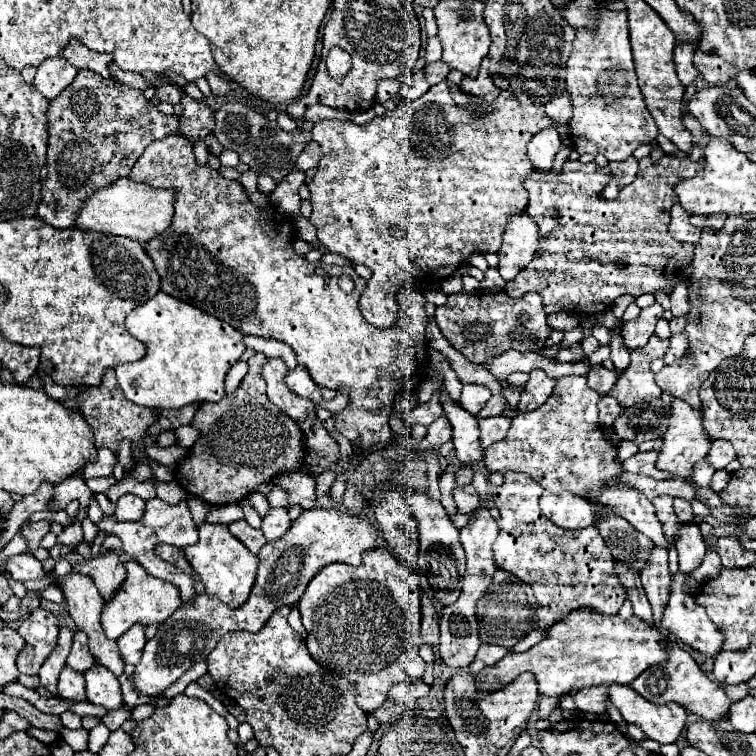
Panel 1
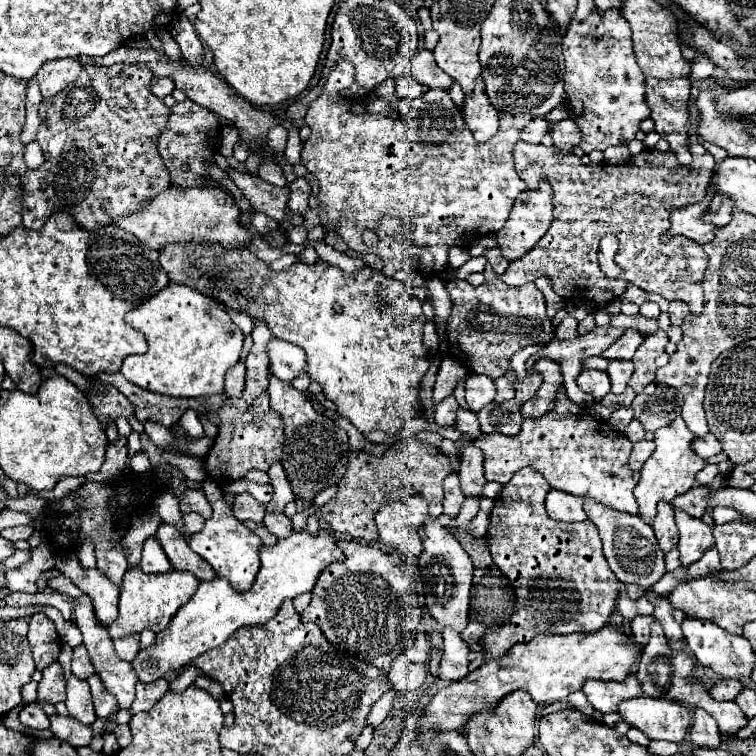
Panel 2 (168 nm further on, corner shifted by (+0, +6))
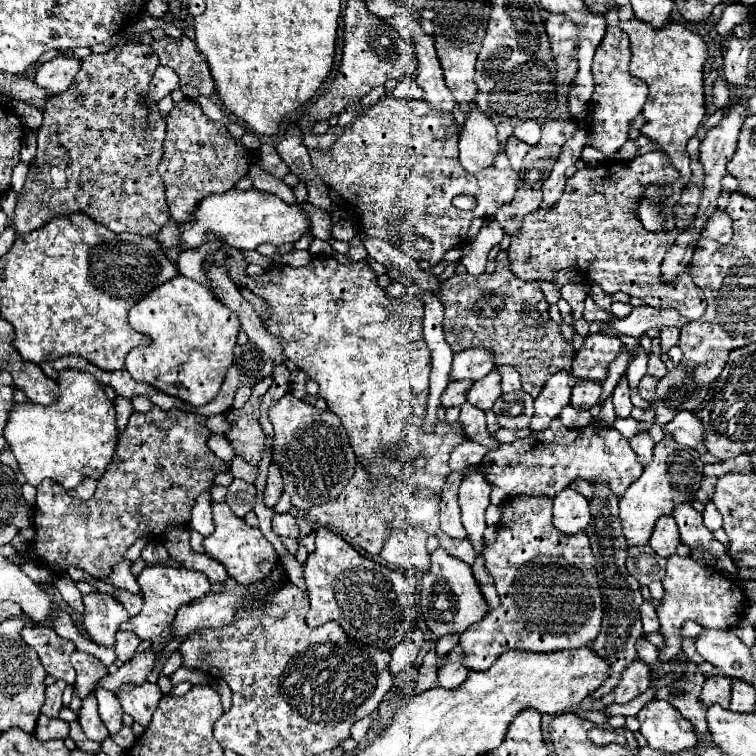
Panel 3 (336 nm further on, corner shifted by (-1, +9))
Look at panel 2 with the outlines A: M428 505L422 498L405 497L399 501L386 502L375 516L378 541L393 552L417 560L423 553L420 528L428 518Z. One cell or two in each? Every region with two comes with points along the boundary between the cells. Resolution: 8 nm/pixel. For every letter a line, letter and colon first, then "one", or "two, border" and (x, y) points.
A: one

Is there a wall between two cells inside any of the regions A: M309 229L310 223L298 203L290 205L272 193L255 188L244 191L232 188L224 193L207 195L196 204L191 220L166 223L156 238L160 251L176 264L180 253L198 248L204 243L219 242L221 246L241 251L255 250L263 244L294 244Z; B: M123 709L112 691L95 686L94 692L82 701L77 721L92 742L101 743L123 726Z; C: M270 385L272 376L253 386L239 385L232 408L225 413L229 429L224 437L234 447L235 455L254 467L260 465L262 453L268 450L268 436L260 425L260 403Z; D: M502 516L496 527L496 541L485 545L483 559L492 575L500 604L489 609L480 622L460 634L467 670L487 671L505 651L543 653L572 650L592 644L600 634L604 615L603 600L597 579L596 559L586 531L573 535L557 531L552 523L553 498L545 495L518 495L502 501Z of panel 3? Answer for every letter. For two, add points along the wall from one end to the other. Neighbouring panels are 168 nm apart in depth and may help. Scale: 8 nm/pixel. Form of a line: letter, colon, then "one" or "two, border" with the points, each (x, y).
A: two, border (175, 222), (176, 228), (179, 231), (177, 242), (171, 247), (159, 244)
B: two, border (93, 693), (96, 699), (99, 718), (110, 735)
C: two, border (251, 386), (250, 394), (245, 402), (239, 408), (232, 408)
D: one

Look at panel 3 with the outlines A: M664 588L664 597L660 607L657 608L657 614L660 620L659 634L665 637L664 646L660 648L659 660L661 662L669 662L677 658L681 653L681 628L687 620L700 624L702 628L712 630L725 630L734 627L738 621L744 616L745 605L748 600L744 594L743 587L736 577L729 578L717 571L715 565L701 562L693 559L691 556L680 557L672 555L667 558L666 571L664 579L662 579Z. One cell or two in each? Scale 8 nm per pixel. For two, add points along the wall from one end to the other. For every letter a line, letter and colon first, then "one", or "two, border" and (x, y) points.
A: one

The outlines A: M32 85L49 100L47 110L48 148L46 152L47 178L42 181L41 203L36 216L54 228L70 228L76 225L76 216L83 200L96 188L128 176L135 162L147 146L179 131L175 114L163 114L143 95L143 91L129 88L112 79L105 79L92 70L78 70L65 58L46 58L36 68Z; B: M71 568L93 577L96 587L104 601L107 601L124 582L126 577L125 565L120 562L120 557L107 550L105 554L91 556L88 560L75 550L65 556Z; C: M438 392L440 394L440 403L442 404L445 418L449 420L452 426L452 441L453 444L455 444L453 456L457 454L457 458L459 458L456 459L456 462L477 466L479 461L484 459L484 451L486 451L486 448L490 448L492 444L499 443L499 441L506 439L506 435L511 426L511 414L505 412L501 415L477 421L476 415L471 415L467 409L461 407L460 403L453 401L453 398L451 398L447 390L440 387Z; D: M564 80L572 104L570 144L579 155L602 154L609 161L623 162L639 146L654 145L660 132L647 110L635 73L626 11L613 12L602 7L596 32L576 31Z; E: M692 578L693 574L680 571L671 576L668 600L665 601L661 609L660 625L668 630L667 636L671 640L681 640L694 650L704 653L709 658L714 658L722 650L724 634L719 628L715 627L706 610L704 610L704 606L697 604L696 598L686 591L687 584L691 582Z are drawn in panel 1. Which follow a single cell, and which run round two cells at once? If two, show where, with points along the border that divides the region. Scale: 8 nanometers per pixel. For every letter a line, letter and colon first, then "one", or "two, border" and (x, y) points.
A: two, border (78, 70), (72, 82), (49, 100)
B: one
C: two, border (478, 421), (478, 444), (483, 451)
D: one
E: one

